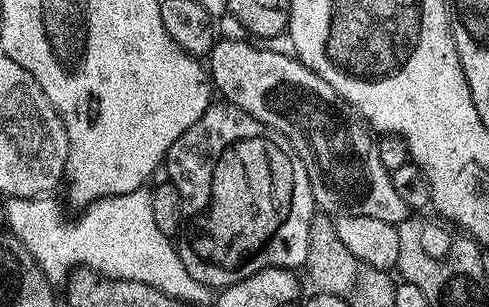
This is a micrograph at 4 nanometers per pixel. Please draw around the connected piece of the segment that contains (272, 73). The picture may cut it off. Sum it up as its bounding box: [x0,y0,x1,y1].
[207,38,411,224]

